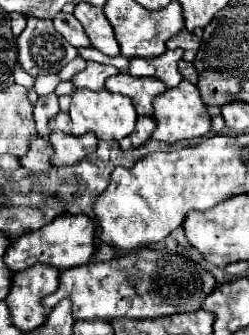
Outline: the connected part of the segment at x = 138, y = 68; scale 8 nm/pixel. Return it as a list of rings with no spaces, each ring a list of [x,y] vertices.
[[[167,50],[165,54],[155,58],[133,58],[129,66],[129,74],[159,78],[161,82],[165,82],[167,88],[175,88],[183,80],[183,76],[179,76],[177,70],[177,62],[181,60],[181,56],[183,50]]]

